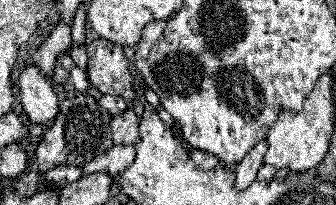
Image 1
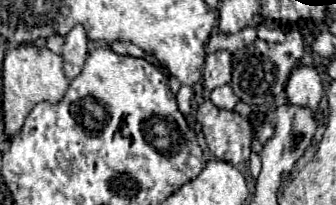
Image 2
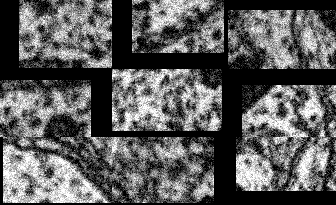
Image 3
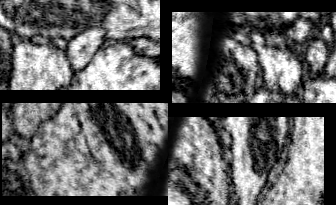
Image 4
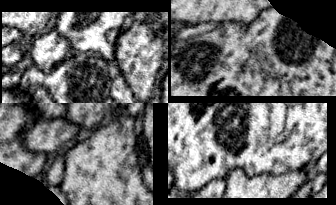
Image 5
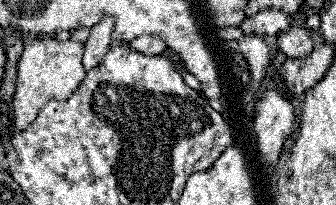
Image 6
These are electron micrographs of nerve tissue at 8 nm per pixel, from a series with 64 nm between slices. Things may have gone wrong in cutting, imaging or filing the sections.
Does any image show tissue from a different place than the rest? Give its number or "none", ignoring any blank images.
3

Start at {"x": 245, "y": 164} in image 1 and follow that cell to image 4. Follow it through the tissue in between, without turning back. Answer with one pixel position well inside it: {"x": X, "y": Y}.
{"x": 84, "y": 47}

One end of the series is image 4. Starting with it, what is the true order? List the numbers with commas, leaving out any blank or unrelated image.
4, 5, 2, 1, 6

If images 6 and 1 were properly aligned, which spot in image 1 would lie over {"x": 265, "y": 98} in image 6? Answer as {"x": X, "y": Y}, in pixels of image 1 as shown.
{"x": 48, "y": 107}

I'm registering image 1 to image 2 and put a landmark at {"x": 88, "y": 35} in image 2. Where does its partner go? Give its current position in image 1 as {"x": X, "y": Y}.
{"x": 237, "y": 178}

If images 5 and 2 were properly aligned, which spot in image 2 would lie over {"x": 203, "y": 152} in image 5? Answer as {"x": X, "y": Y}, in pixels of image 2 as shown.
{"x": 101, "y": 85}

